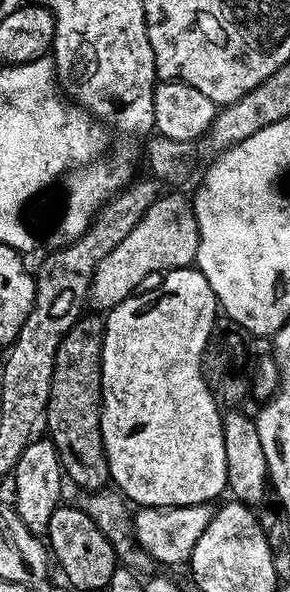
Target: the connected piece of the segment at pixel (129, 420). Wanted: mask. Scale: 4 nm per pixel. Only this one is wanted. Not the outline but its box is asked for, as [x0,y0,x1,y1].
[101,267,227,508]

